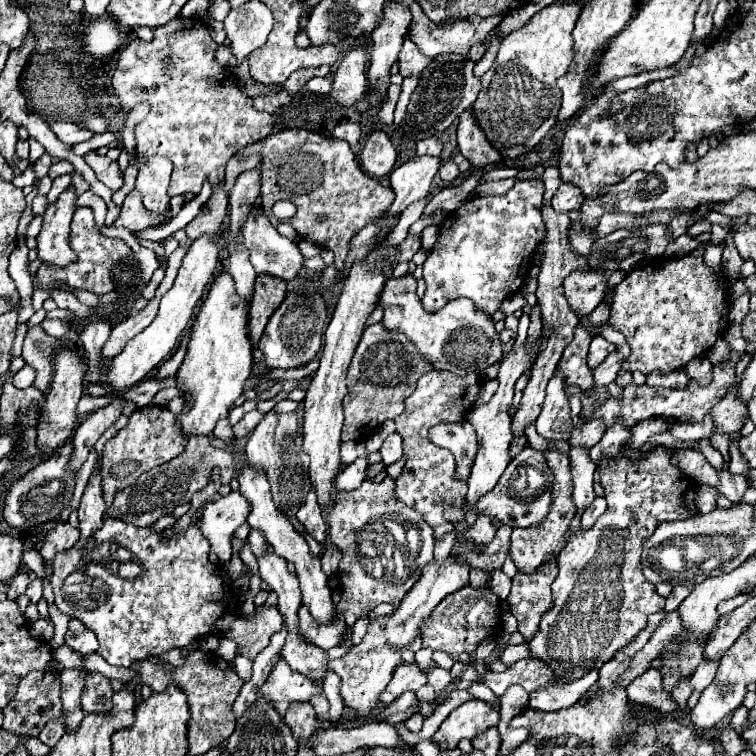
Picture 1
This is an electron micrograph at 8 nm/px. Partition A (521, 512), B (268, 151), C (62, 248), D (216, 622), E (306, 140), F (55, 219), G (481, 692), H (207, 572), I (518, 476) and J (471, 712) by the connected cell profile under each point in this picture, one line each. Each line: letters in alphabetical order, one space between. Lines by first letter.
A I
B E
C F
D H
G
J

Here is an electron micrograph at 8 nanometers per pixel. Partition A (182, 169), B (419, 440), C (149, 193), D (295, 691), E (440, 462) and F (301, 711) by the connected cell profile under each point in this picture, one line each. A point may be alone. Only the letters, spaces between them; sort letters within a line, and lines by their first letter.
A
B E
C
D
F

